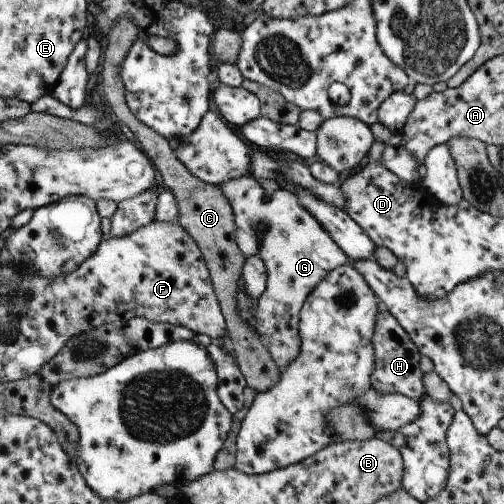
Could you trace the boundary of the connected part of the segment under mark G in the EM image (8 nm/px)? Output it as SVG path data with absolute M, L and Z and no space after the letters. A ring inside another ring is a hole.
M249 175L222 182L222 184L218 184L218 188L222 190L222 194L226 196L232 206L236 226L235 240L240 251L245 257L258 256L264 262L267 278L266 289L262 292L260 299L255 302L251 325L259 335L264 348L268 350L270 358L276 362L280 370L284 370L300 354L301 340L298 324L299 313L304 306L304 302L308 299L310 292L324 280L328 272L349 263L349 258L332 240L332 236L319 224L316 216L312 216L312 212L308 212L308 208L304 208L300 204L300 200L294 192L287 189L278 189L272 192L270 196L270 194L266 194L261 184ZM260 222L266 224L266 232L258 238L256 230L258 230Z

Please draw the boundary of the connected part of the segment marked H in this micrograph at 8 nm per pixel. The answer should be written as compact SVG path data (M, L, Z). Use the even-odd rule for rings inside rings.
M383 308L376 321L373 338L376 366L372 372L371 387L380 390L381 394L399 393L419 402L425 394L424 374L420 370L420 352L388 310Z

